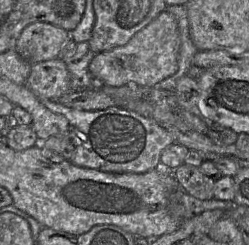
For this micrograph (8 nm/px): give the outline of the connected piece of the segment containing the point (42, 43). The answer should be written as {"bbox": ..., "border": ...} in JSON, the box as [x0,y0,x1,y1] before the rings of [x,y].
{"bbox":[16,22,71,64],"border":[[[46,22],[26,26],[16,43],[17,53],[30,64],[61,57],[61,50],[71,39],[70,32]]]}

